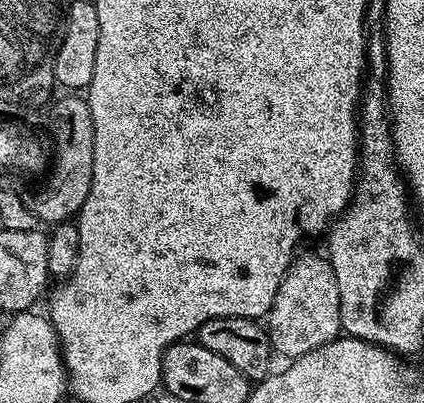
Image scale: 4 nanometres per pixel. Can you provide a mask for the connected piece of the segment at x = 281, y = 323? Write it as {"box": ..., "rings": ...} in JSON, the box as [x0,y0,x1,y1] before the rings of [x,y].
{"box":[265,255,341,359],"rings":[[[323,255],[298,256],[278,286],[265,325],[272,350],[285,359],[299,358],[340,338],[341,293],[337,293],[337,277],[331,268],[331,260]]]}

